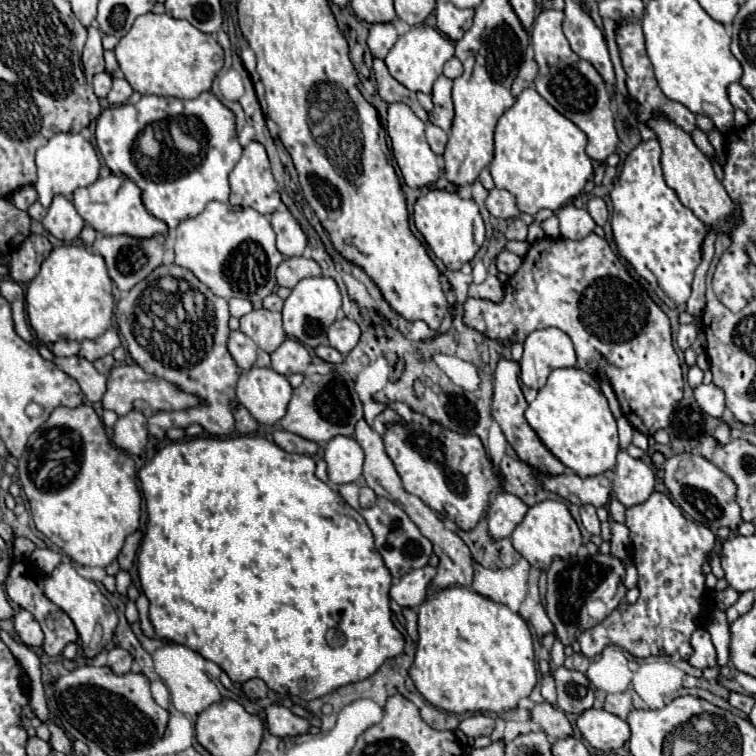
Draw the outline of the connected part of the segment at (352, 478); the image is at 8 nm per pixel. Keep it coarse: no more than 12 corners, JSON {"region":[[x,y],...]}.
{"region":[[334,436],[324,460],[332,484],[362,476],[364,452],[350,436]]}

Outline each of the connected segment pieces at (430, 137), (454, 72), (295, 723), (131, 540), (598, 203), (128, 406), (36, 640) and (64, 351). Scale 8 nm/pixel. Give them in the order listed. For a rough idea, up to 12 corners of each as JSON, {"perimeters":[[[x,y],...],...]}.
{"perimeters":[[[426,124],[426,140],[438,156],[444,154],[448,134]],[[450,58],[444,64],[444,76],[458,78],[462,64],[458,58]],[[272,704],[268,730],[280,738],[308,734],[308,718]],[[142,530],[126,538],[118,554],[120,568],[128,570],[134,562]],[[598,196],[590,198],[586,210],[598,226],[608,220],[606,202]],[[114,366],[102,398],[118,416],[188,410],[196,394],[144,372]],[[28,610],[14,616],[22,644],[42,646],[44,632]],[[58,340],[52,346],[56,356],[74,356],[80,344],[74,340]]]}

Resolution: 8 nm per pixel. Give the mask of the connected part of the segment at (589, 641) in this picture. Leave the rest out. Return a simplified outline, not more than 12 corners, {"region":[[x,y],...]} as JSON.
{"region":[[662,492],[628,508],[636,604],[578,636],[592,658],[692,654],[716,536]]}

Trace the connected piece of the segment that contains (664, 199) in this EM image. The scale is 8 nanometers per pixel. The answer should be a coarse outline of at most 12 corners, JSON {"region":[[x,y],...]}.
{"region":[[658,140],[610,192],[618,254],[676,304],[706,224],[666,186]]}

